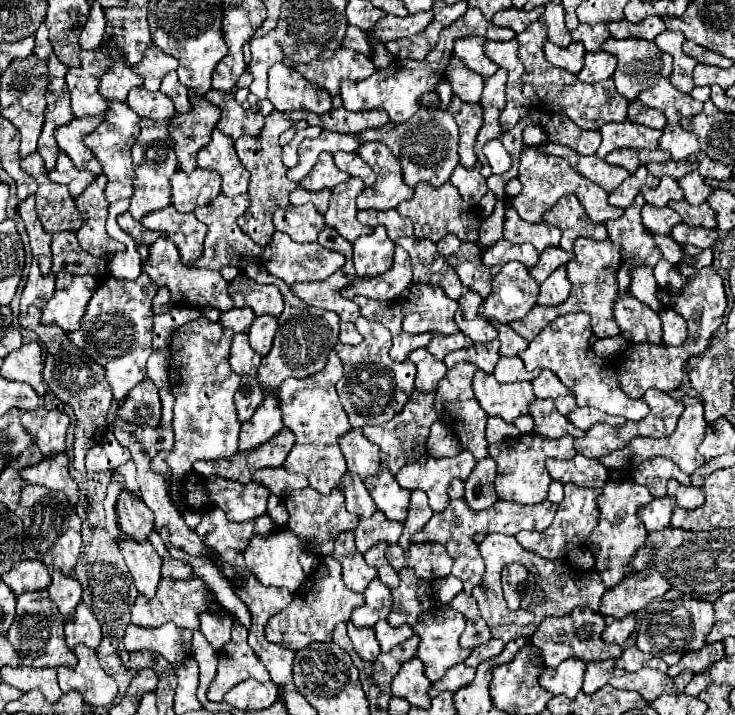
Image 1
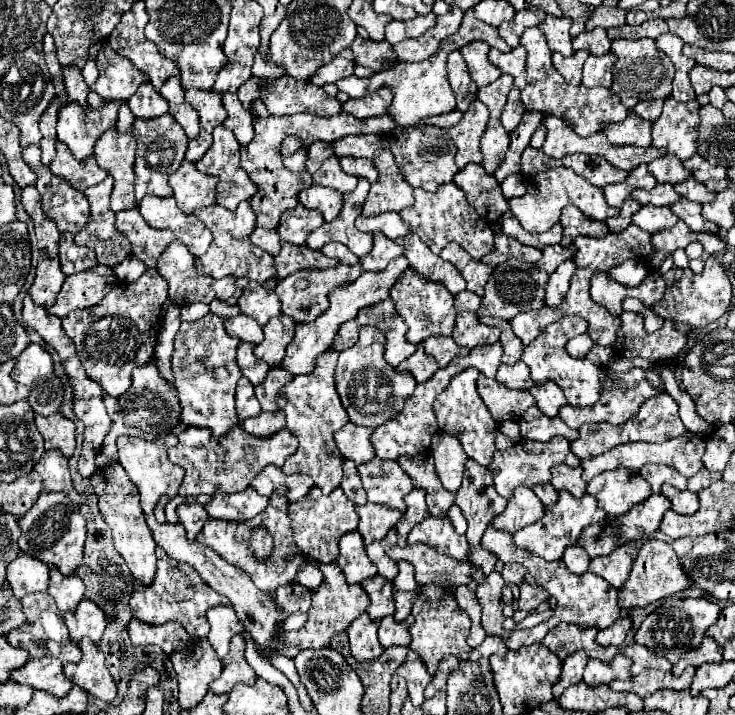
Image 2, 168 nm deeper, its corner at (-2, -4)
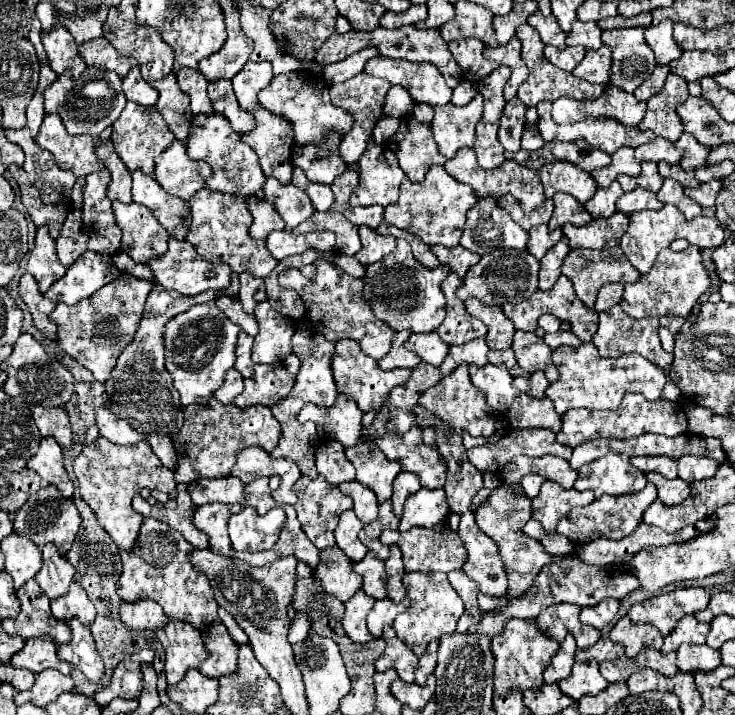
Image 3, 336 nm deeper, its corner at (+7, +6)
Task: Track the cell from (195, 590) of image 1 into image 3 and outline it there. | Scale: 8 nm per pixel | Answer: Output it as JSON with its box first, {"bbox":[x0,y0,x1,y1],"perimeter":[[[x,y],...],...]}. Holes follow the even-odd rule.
{"bbox":[116,517,218,631],"perimeter":[[[144,517],[142,529],[136,537],[136,545],[132,547],[132,551],[120,549],[124,571],[116,583],[118,595],[130,603],[140,599],[152,599],[162,605],[168,619],[186,621],[198,631],[202,631],[208,623],[216,619],[218,605],[214,601],[208,577],[192,569],[192,549],[194,547],[176,529],[154,517]]]}

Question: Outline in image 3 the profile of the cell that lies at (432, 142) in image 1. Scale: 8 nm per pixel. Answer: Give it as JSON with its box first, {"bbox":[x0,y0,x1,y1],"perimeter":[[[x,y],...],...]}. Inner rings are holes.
{"bbox":[388,115,446,183],"perimeter":[[[412,115],[400,119],[400,127],[388,141],[388,147],[398,157],[402,171],[414,183],[424,181],[424,175],[432,165],[446,163],[446,157],[440,155],[432,137],[430,125],[418,123]]]}

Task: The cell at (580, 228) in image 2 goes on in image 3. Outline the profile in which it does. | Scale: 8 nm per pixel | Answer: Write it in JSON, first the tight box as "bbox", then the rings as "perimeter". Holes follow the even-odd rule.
{"bbox":[548,193,592,229],"perimeter":[[[556,193],[556,197],[552,197],[552,201],[554,201],[554,213],[550,217],[548,229],[562,227],[564,223],[572,223],[572,225],[580,227],[580,225],[586,225],[592,221],[592,217],[588,217],[588,211],[584,209],[584,205],[568,193]]]}

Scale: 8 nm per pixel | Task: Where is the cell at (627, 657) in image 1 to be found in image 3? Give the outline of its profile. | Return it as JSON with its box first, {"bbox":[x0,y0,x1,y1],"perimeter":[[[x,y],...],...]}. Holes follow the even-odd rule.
{"bbox":[610,617,664,657],"perimeter":[[[622,617],[610,631],[610,639],[614,643],[622,643],[626,647],[626,655],[634,657],[642,647],[660,649],[664,637],[654,625],[632,625],[628,617]]]}

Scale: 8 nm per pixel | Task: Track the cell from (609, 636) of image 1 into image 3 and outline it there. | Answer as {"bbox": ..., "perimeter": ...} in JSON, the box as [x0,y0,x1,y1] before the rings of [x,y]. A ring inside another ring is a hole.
{"bbox":[580,601,620,629],"perimeter":[[[600,601],[600,605],[584,607],[580,611],[580,621],[586,625],[592,625],[596,629],[602,629],[604,625],[608,625],[616,617],[618,607],[620,607],[618,601]]]}

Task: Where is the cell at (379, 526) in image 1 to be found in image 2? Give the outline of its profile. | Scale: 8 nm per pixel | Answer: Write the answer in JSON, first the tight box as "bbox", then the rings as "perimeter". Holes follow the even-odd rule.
{"bbox":[355,503,403,545],"perimeter":[[[367,503],[363,507],[357,505],[355,509],[357,509],[359,517],[361,517],[357,531],[361,533],[365,545],[383,539],[399,523],[399,519],[403,517],[401,511],[393,511],[389,507],[375,505],[375,503]]]}

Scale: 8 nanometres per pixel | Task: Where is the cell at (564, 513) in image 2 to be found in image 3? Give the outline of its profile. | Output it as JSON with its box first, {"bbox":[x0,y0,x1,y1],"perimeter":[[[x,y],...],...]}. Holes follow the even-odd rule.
{"bbox":[532,481,594,531],"perimeter":[[[544,481],[540,495],[532,501],[532,519],[540,521],[546,531],[556,531],[558,521],[574,507],[588,505],[594,501],[592,491],[576,491],[562,489],[554,481]]]}

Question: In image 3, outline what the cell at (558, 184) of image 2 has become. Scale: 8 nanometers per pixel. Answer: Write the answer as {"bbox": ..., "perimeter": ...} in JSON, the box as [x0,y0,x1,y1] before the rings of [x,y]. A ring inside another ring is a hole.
{"bbox":[538,163,596,203],"perimeter":[[[546,163],[538,169],[540,181],[544,187],[544,195],[550,199],[554,193],[564,191],[574,195],[580,203],[586,203],[596,193],[596,181],[572,163]]]}

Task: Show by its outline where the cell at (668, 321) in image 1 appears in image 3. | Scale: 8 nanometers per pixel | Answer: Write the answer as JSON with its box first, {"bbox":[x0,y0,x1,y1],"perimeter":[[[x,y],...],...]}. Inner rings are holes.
{"bbox":[592,305,672,369],"perimeter":[[[614,305],[612,309],[600,313],[600,325],[598,325],[598,331],[596,331],[592,343],[596,345],[600,357],[608,357],[608,359],[620,357],[626,353],[638,353],[662,369],[670,367],[670,363],[672,363],[672,353],[666,353],[658,339],[658,317],[634,319],[634,317],[626,315],[620,305]]]}

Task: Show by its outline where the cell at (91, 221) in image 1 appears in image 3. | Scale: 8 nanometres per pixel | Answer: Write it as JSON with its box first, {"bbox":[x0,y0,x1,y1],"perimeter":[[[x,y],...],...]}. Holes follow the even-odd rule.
{"bbox":[84,169,120,255],"perimeter":[[[108,169],[96,171],[86,177],[86,189],[84,189],[84,229],[90,237],[88,249],[96,253],[114,255],[120,249],[120,229],[114,221],[112,203],[106,195],[110,183]]]}

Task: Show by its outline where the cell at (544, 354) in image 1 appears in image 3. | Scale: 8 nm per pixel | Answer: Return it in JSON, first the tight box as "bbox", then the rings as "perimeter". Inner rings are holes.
{"bbox":[512,331,558,383],"perimeter":[[[516,331],[512,349],[516,353],[516,361],[524,371],[544,371],[550,383],[558,379],[558,369],[552,363],[552,349],[540,337],[536,337],[536,333]]]}

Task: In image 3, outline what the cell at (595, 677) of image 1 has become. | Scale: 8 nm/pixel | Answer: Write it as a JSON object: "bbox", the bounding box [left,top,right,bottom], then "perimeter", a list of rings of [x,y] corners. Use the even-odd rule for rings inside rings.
{"bbox":[576,639,624,663],"perimeter":[[[600,639],[596,645],[588,647],[588,649],[578,649],[576,653],[576,661],[588,661],[588,659],[596,659],[598,663],[606,661],[606,659],[616,659],[624,653],[624,647],[620,643],[612,643],[610,639]]]}

